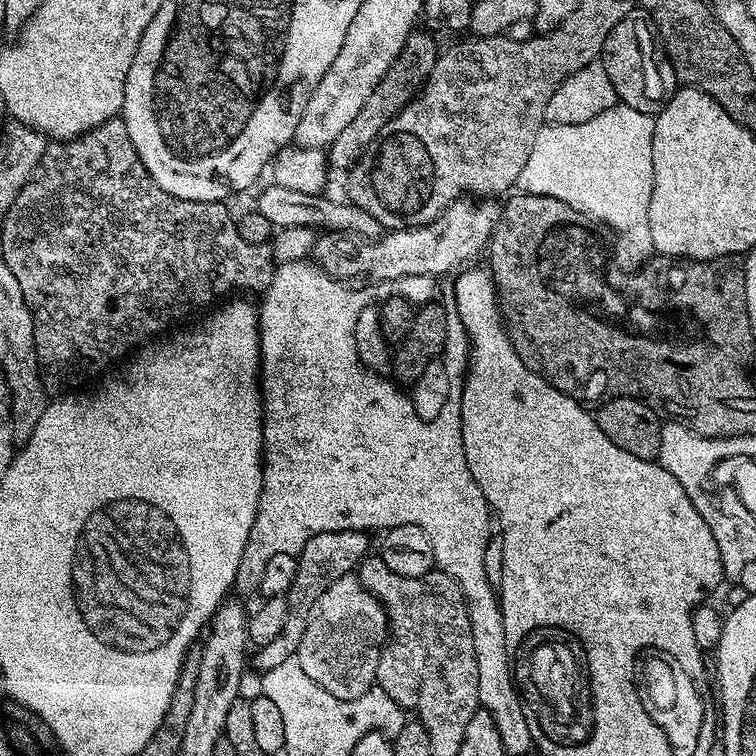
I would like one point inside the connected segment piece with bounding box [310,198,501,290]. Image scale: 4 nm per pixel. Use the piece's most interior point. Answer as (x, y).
(433, 249)

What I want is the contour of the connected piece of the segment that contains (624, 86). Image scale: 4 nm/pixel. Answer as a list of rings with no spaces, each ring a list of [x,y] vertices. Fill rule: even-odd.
[[[633,14],[622,18],[622,22],[618,22],[614,30],[610,30],[598,59],[610,77],[619,103],[629,104],[638,110],[651,113],[665,99],[664,76],[660,73],[656,52],[658,56],[658,44],[654,39],[654,28],[649,17],[647,20],[644,16]]]

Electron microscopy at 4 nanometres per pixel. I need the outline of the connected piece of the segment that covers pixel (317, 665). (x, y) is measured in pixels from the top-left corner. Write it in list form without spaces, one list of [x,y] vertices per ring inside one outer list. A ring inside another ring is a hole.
[[[349,574],[338,578],[318,598],[295,656],[302,662],[302,670],[334,698],[362,698],[376,684],[378,658],[389,635],[387,608],[355,575]]]

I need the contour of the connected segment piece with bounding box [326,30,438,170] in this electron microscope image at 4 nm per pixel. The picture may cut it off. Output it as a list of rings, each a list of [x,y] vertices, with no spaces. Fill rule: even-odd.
[[[413,30],[408,35],[406,46],[402,46],[398,58],[390,66],[390,70],[386,70],[382,82],[378,82],[374,94],[370,94],[370,98],[366,98],[366,106],[362,106],[362,110],[358,110],[354,122],[350,122],[350,126],[346,126],[346,130],[342,130],[342,134],[338,134],[338,138],[334,138],[334,142],[328,145],[326,149],[327,163],[333,169],[334,167],[341,168],[341,170],[351,168],[357,158],[371,146],[373,140],[385,131],[388,121],[400,109],[406,107],[412,97],[424,87],[430,70],[434,68],[438,47],[436,48],[436,40],[430,33],[420,31]]]

